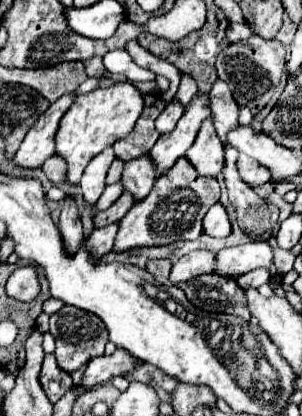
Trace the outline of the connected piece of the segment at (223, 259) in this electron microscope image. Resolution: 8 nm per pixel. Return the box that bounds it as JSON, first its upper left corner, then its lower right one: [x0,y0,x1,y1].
[216,241,274,279]

